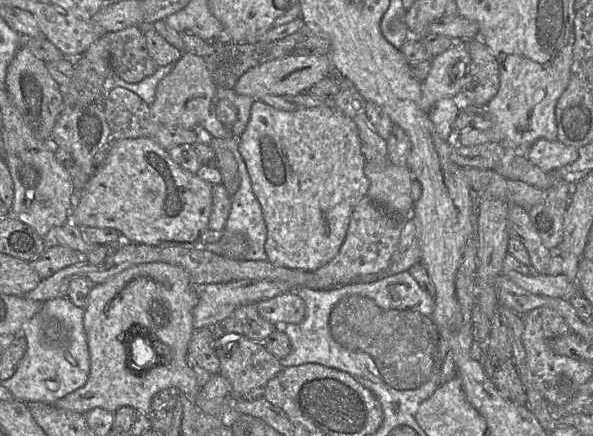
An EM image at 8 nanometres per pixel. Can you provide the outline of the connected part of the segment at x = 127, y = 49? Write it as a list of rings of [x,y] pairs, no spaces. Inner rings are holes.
[[[137,26],[108,32],[110,65],[113,72],[128,83],[152,76],[158,65],[150,56],[144,33]]]

